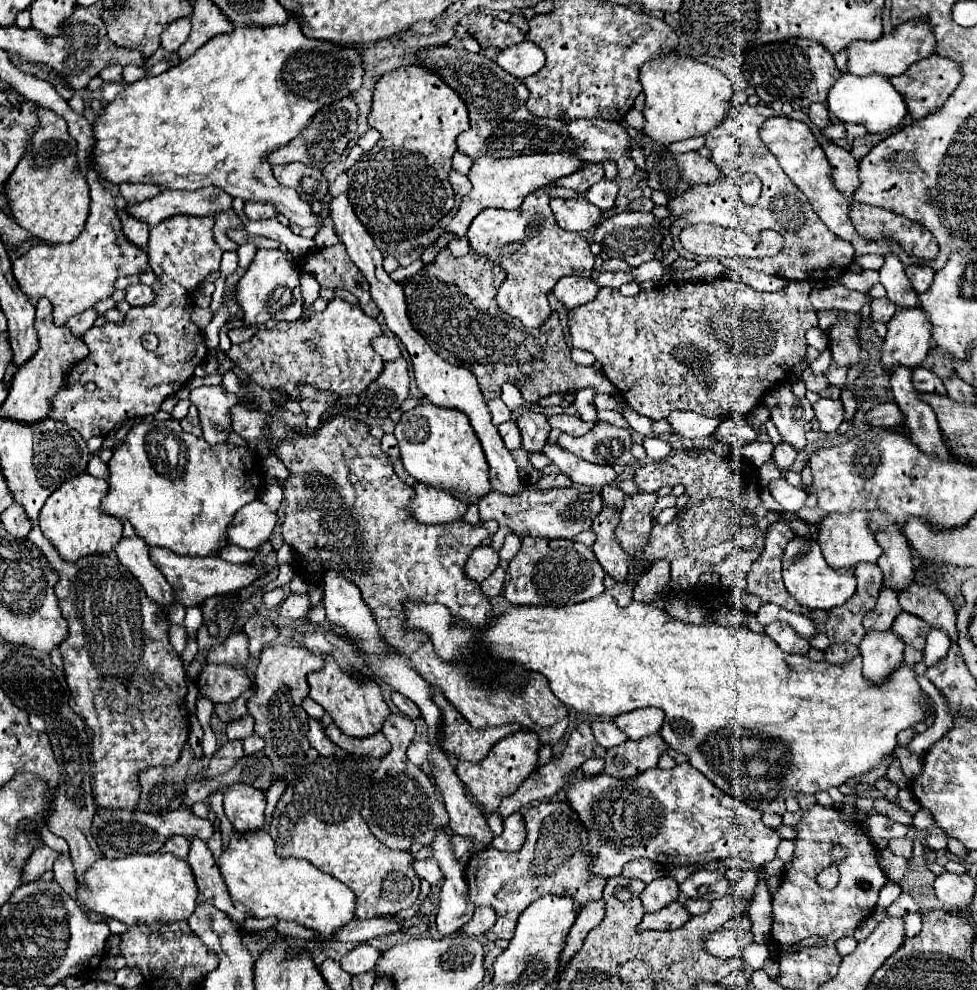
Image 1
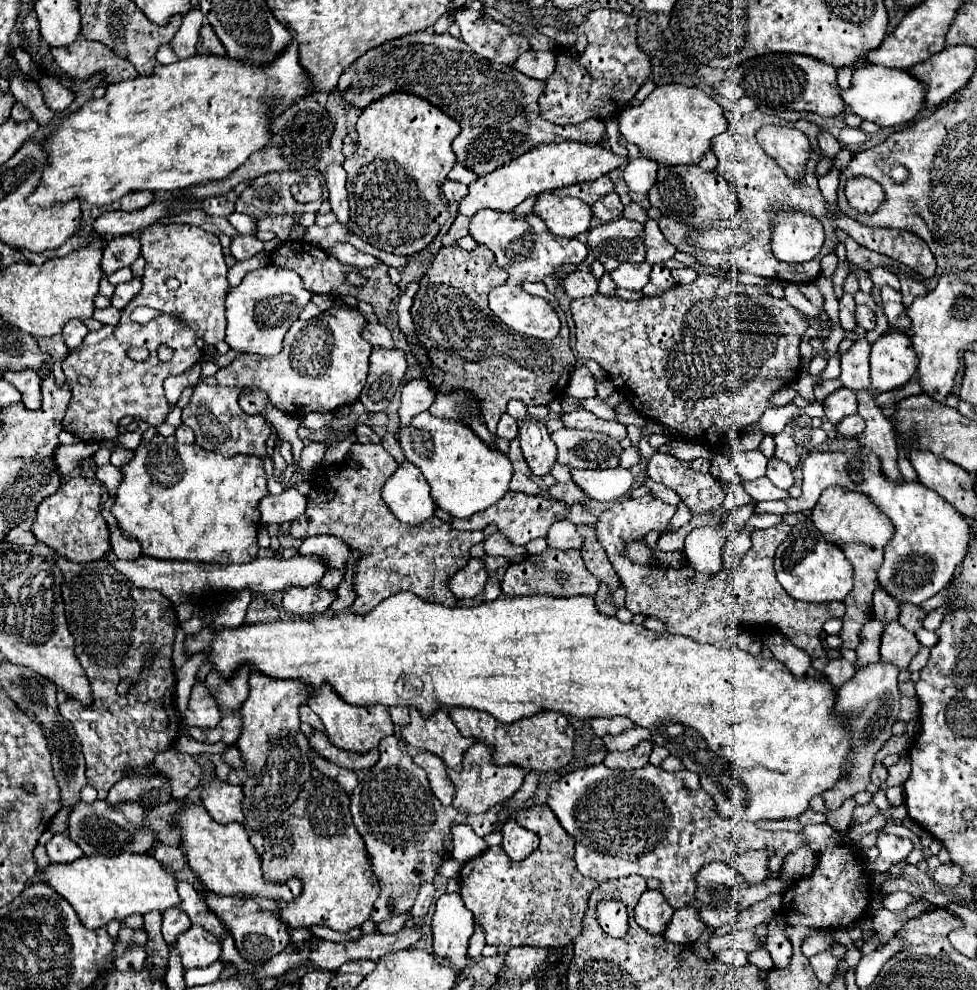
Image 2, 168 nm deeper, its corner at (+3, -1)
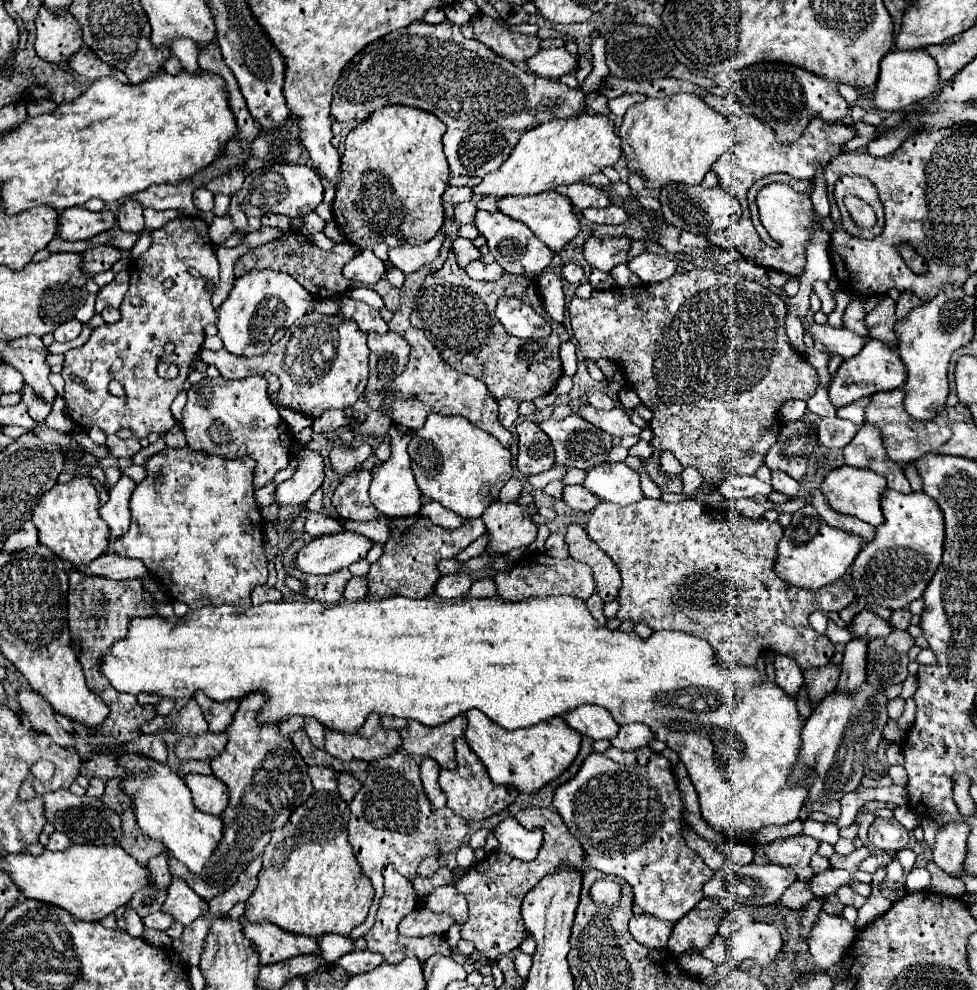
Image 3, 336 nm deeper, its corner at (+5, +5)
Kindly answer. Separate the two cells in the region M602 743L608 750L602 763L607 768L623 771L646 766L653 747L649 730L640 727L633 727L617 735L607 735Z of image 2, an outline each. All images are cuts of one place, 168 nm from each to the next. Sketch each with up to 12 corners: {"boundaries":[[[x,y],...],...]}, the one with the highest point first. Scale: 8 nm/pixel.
{"boundaries":[[[633,727],[607,735],[602,743],[608,752],[625,752],[652,741],[649,730]],[[652,741],[625,752],[608,752],[602,763],[623,771],[649,763]]]}

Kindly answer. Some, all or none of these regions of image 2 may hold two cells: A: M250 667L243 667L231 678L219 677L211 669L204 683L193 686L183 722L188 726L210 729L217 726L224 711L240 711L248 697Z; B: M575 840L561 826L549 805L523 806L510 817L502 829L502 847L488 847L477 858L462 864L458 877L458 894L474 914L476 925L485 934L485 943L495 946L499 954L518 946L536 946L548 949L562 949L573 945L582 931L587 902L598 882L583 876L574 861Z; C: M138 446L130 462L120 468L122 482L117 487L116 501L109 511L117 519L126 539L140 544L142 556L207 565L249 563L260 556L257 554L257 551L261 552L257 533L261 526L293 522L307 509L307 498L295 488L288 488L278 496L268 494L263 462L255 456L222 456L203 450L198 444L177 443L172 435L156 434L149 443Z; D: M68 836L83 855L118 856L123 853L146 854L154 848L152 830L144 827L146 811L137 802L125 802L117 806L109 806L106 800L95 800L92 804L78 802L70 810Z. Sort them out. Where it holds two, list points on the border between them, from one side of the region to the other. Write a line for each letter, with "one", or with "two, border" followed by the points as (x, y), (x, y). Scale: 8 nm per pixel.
A: two, border (204, 683), (214, 698), (222, 712)
B: two, border (513, 816), (518, 823), (532, 831), (539, 841), (521, 861), (510, 859), (502, 847)
C: two, border (268, 495), (265, 495), (258, 502), (257, 506), (261, 525)
D: one

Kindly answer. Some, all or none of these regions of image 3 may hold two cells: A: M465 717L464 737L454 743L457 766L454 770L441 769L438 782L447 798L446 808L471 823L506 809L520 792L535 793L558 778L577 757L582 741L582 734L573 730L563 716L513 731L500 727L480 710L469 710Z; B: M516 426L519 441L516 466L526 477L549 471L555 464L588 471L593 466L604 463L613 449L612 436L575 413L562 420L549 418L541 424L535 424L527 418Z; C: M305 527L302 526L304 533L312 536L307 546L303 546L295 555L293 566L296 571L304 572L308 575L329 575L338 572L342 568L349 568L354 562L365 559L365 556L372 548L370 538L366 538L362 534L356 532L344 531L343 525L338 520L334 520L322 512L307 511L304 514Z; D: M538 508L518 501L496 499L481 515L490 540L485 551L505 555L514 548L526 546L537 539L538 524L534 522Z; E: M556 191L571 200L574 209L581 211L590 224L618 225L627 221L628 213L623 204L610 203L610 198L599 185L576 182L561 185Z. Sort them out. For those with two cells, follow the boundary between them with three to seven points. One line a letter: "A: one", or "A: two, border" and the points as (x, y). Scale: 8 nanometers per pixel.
A: two, border (464, 737), (468, 747), (496, 784), (513, 785), (520, 791)
B: two, border (539, 424), (540, 429), (550, 439), (555, 463)
C: two, border (344, 531), (323, 534), (314, 539)
D: one
E: two, border (610, 204), (604, 207), (585, 207), (582, 211)

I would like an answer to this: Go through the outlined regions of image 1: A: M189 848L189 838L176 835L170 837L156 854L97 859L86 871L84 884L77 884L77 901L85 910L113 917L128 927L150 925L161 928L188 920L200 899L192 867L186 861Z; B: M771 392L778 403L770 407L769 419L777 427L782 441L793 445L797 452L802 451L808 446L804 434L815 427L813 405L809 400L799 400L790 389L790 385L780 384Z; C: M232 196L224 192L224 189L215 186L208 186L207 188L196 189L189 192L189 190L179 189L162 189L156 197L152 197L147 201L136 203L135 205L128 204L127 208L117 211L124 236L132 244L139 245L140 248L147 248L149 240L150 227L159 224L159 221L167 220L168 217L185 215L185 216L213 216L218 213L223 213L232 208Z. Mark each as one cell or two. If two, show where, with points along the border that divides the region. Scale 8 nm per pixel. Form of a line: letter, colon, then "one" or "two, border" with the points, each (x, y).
A: two, border (159, 852), (171, 852), (185, 860)
B: one
C: two, border (127, 208), (128, 212), (150, 226)

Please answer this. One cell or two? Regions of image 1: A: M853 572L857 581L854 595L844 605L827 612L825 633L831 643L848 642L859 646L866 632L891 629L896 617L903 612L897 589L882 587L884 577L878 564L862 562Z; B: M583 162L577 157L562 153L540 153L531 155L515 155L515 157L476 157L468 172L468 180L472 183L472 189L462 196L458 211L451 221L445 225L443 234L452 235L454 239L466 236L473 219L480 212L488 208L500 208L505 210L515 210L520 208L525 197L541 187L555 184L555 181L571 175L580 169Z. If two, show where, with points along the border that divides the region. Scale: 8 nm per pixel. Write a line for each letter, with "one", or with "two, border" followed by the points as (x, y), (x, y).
A: two, border (882, 587), (879, 590), (875, 604), (863, 616), (862, 624), (866, 631)
B: one

